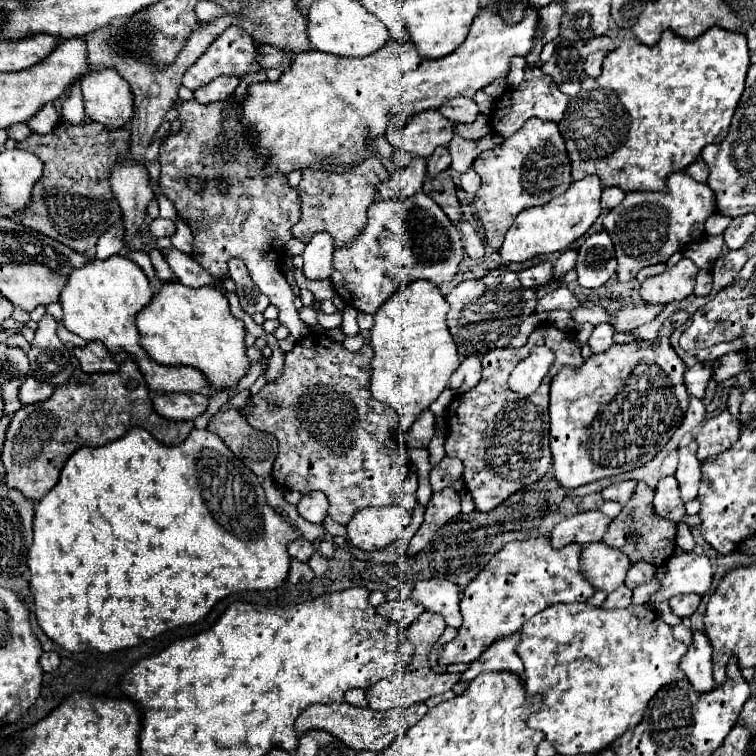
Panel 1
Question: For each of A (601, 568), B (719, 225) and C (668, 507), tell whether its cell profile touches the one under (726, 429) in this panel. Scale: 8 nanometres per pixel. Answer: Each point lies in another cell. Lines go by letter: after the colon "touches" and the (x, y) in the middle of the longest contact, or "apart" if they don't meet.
A: apart
B: apart
C: apart

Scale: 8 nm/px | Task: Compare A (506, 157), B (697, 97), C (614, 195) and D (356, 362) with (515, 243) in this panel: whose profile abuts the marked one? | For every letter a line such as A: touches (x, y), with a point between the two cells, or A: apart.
A: touches (526, 209)
B: touches (591, 174)
C: touches (600, 198)
D: apart

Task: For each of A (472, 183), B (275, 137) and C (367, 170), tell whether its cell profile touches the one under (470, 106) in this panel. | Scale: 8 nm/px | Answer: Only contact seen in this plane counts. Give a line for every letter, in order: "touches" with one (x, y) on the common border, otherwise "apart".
A: apart
B: touches (454, 97)
C: apart

